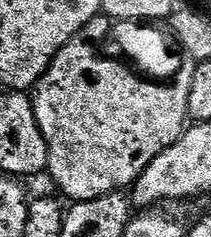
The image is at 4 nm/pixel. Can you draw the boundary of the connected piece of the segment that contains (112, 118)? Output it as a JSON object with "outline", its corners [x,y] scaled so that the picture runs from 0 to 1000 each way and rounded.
{"outline":[[[469,68],[431,84],[374,143],[341,152],[341,169],[322,169],[322,186],[303,186],[303,203],[284,203],[284,219],[256,241],[246,270],[209,304],[209,321],[180,342],[152,397],[171,523],[190,523],[190,557],[227,608],[227,734],[256,747],[261,776],[332,831],[336,857],[455,844],[474,827],[611,806],[668,734],[692,722],[701,692],[720,692],[720,675],[739,675],[739,658],[758,658],[758,641],[777,641],[806,620],[891,532],[891,388],[910,371],[915,291],[867,287],[815,338],[716,338],[668,308],[640,304],[592,257],[555,262],[540,245],[498,245],[493,232],[464,228],[464,211],[445,194],[474,190],[483,173],[502,177],[526,127],[526,80]]]}

